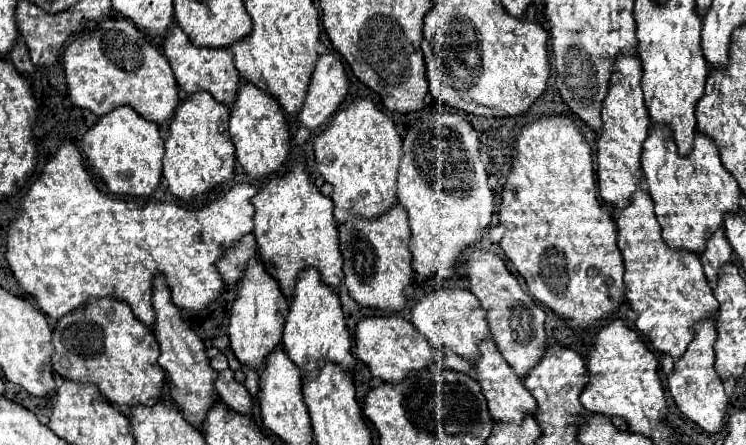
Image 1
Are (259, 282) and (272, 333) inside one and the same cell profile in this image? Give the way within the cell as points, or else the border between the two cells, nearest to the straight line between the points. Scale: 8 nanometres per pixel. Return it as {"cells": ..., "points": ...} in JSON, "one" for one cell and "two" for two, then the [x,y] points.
{"cells":"one","points":[[260,306]]}

